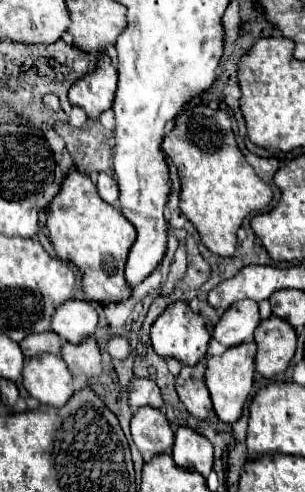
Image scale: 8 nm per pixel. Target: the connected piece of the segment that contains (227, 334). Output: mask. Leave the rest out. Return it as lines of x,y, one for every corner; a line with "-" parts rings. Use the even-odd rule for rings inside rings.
240,300
224,312
224,316
214,326
214,338
226,346
234,348
242,342
250,342
254,338
254,330
260,324
258,304
250,300

